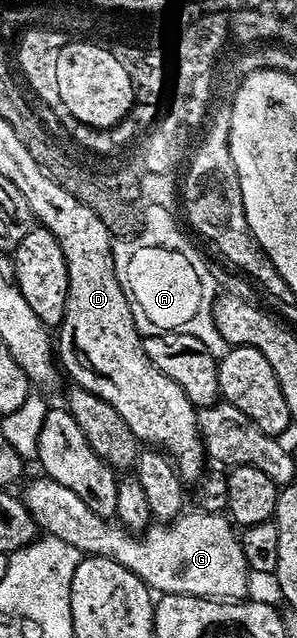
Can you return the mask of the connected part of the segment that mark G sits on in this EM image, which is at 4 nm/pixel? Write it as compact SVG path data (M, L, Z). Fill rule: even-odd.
M46 476L38 477L21 491L21 497L29 516L33 516L44 535L73 544L80 555L108 558L129 568L160 595L184 594L216 600L239 600L246 595L243 593L247 590L249 571L245 552L241 552L236 527L222 513L184 512L170 522L151 524L140 534L131 533L118 521L97 516L65 484Z

